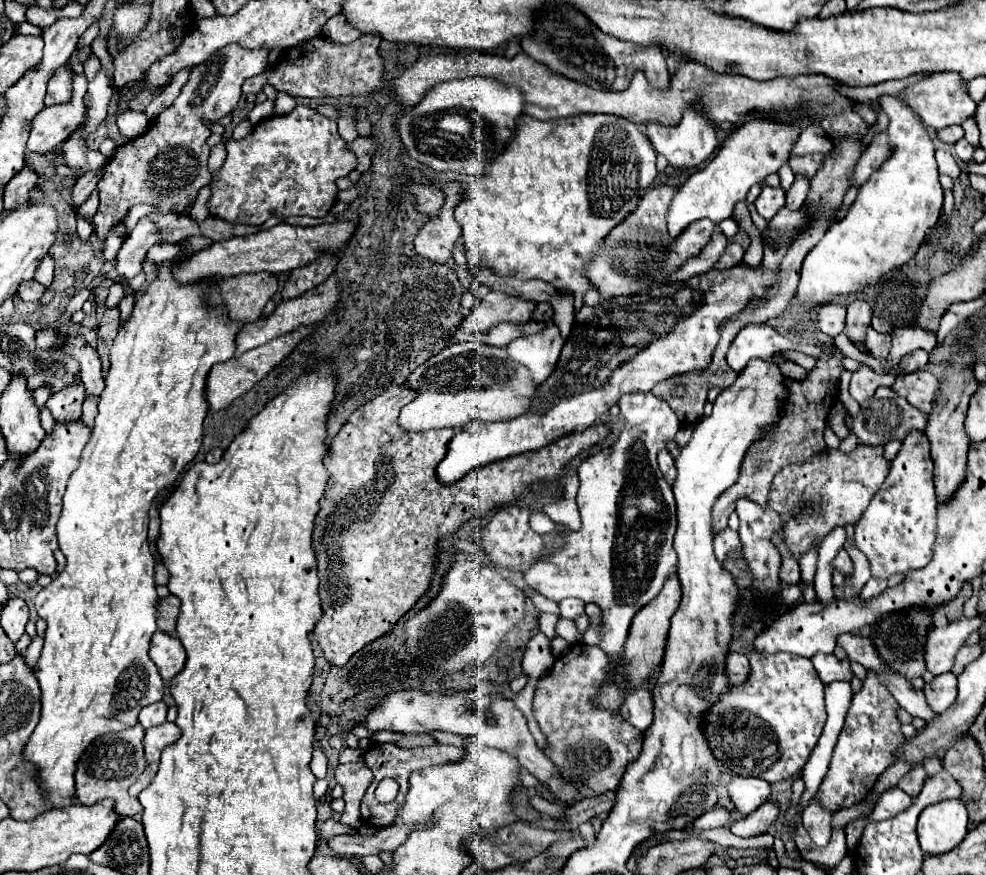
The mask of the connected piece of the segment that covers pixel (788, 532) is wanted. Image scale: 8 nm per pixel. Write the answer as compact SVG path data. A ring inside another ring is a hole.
M858 445L850 455L838 449L828 449L804 465L788 465L782 469L772 481L768 507L782 513L782 531L792 555L800 559L816 539L822 539L834 527L856 523L886 475L888 463L882 457L882 447L872 445Z

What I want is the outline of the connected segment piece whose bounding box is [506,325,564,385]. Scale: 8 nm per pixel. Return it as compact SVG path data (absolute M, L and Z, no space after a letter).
M548 325L540 333L526 335L524 339L512 341L506 347L506 351L512 357L512 361L528 367L534 385L540 385L556 367L562 345L564 345L564 339L560 337L558 327Z

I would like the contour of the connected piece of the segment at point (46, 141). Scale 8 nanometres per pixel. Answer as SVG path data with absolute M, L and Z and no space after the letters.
M72 71L74 95L70 103L44 107L38 117L30 121L30 135L26 141L28 151L48 153L60 145L60 141L68 139L70 133L84 121L84 103L82 97L86 93L86 77Z

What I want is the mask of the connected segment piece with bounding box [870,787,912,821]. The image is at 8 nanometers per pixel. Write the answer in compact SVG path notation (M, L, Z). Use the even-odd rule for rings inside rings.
M894 787L894 789L888 789L882 793L878 805L874 807L874 813L870 815L870 819L892 819L896 817L898 813L902 813L904 809L908 809L908 805L912 803L910 795L906 795L902 789Z

